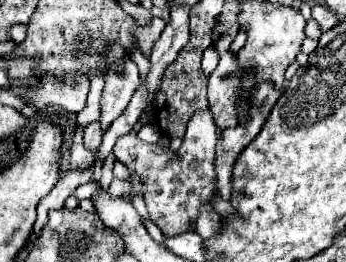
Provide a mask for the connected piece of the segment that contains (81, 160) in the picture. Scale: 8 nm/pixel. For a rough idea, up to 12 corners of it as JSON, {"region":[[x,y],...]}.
{"region":[[78,126],[70,148],[70,170],[86,170],[94,154],[84,148],[84,128]]}

